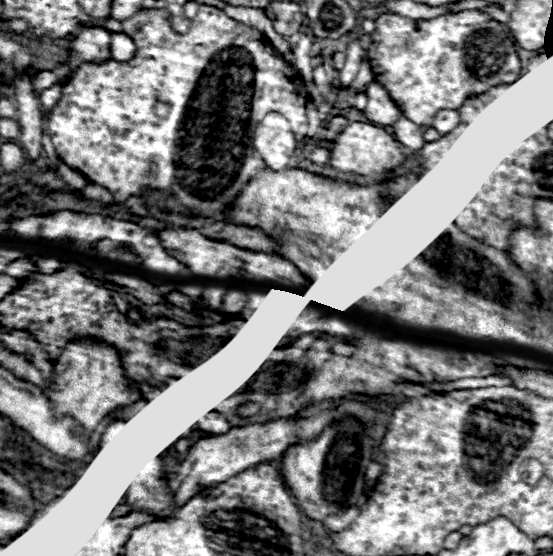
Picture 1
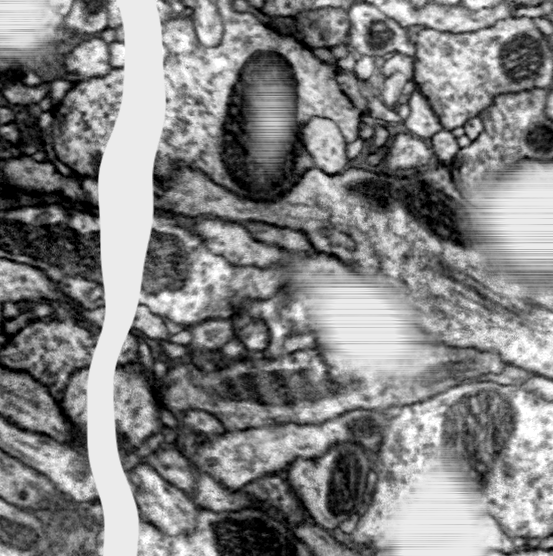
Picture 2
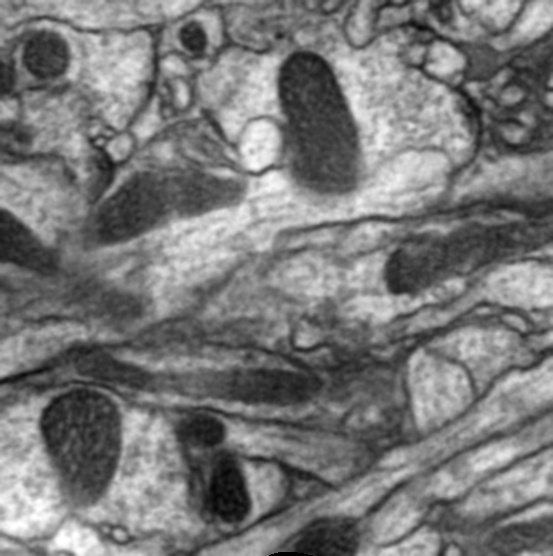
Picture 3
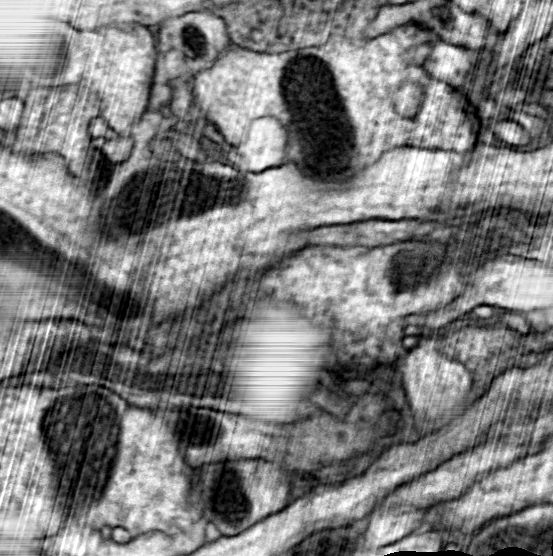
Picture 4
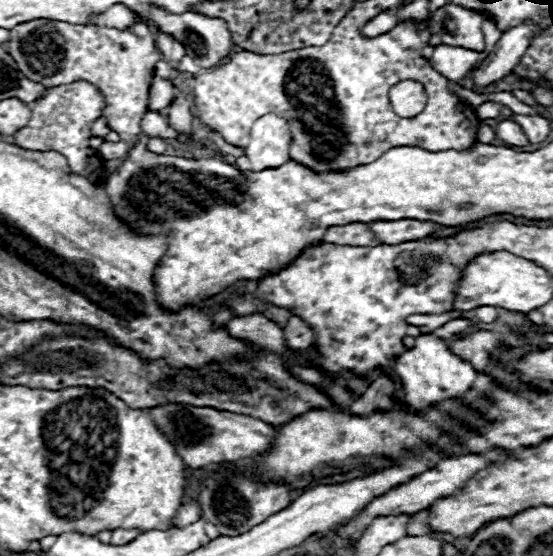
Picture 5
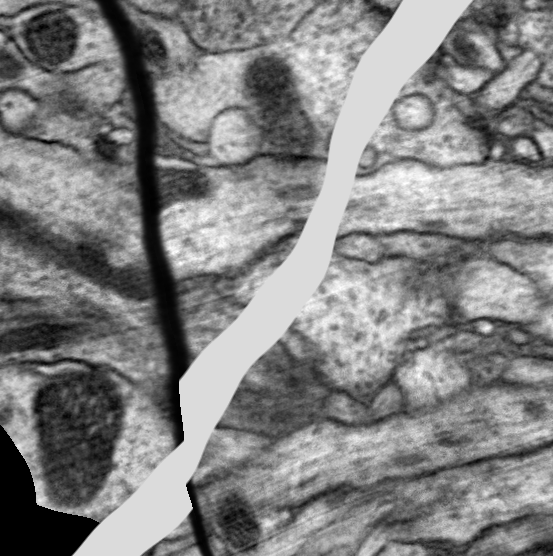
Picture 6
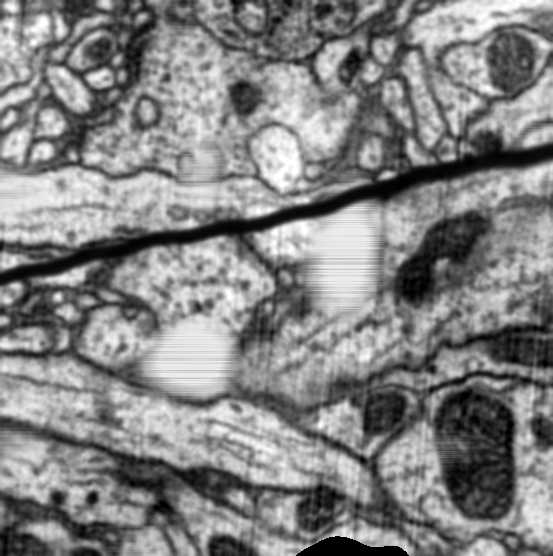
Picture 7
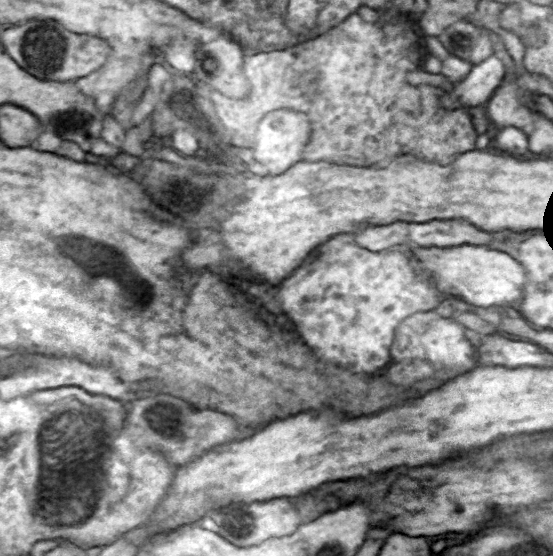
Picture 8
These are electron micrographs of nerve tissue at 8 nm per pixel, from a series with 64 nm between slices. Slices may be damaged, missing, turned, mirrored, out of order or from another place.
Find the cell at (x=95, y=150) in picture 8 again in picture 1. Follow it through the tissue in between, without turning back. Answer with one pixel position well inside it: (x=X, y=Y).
(x=406, y=132)

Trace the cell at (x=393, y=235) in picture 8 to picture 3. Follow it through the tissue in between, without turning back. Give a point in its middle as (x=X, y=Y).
(x=320, y=238)

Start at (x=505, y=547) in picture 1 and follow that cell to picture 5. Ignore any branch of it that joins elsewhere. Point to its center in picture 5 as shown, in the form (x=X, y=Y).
(x=73, y=553)

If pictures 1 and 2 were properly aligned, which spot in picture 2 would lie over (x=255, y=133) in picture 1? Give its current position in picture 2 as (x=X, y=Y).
(x=306, y=139)

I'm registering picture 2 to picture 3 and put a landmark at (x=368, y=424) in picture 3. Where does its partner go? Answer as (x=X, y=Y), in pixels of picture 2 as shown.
(x=196, y=424)

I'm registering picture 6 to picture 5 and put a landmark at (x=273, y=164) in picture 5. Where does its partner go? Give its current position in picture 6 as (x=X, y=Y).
(x=233, y=159)

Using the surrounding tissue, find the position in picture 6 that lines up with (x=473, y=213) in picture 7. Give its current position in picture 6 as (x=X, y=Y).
(x=81, y=224)

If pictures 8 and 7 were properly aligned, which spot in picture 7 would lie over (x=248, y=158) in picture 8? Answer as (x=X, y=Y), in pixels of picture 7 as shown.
(x=307, y=175)

